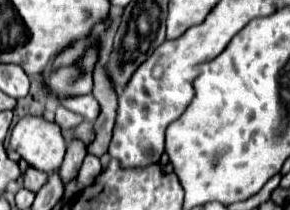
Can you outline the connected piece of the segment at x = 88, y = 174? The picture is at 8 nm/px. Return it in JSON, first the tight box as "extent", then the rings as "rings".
{"extent":[79,154,101,192],"rings":[[[87,154],[85,160],[83,160],[83,166],[81,166],[81,172],[79,172],[79,192],[81,192],[85,186],[89,186],[99,172],[101,172],[101,162],[99,162],[99,158]]]}

